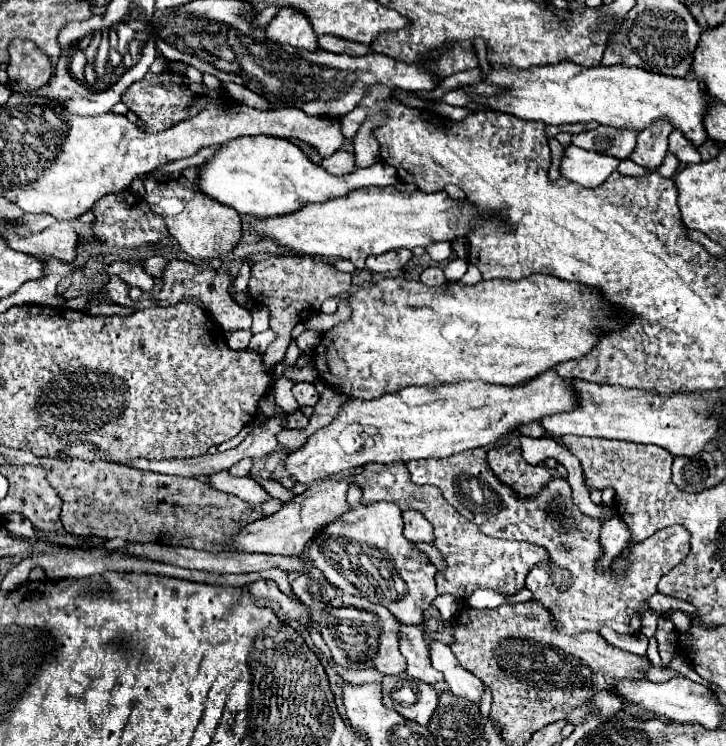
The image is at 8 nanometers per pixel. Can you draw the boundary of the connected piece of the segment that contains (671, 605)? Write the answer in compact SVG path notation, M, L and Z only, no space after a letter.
M654 594L654 596L650 596L648 600L646 600L646 604L654 610L654 612L658 612L658 614L664 614L664 612L668 612L668 610L682 610L684 614L688 614L690 618L698 618L698 614L696 614L696 608L692 606L692 604L688 604L688 602L684 602L684 600L678 600L678 598L670 598L670 596L664 596L664 594Z

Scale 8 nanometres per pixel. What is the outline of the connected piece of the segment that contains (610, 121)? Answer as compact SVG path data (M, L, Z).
M560 62L554 66L540 66L530 70L512 70L512 68L494 68L486 74L488 84L504 86L508 92L496 98L476 100L480 104L490 106L498 112L508 112L524 120L540 120L544 124L572 124L572 122L600 122L614 128L628 128L640 132L648 128L648 124L658 120L668 120L674 130L682 132L696 148L708 140L708 132L704 128L704 116L710 110L710 98L700 88L694 78L672 78L660 76L654 72L644 72L642 68L624 68L624 66L576 66L574 62Z

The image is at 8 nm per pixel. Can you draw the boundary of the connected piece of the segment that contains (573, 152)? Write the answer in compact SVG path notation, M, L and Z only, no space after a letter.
M570 144L564 148L562 154L560 176L566 178L568 182L576 182L586 188L596 188L616 170L618 162L620 162L618 158L580 150L578 146Z

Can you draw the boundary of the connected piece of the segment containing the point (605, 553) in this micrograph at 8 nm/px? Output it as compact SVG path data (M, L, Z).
M612 516L602 524L600 530L600 546L602 546L602 556L596 562L596 570L604 572L612 564L612 560L626 548L630 540L630 532L626 524L620 520L620 516Z

